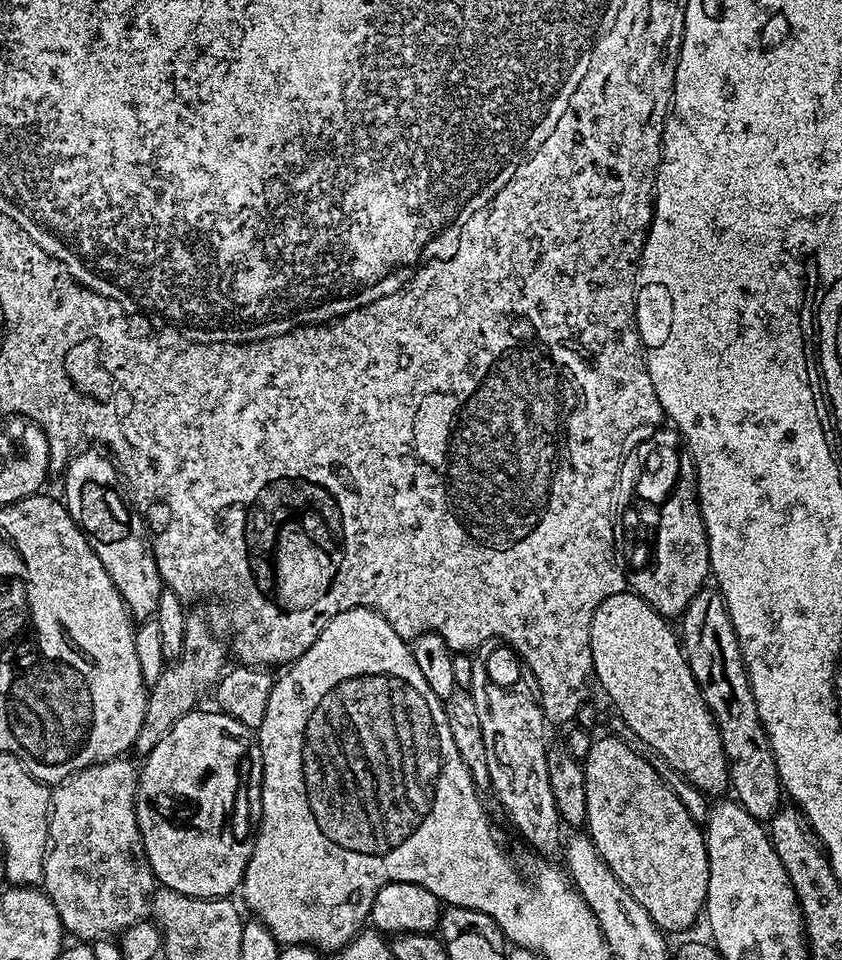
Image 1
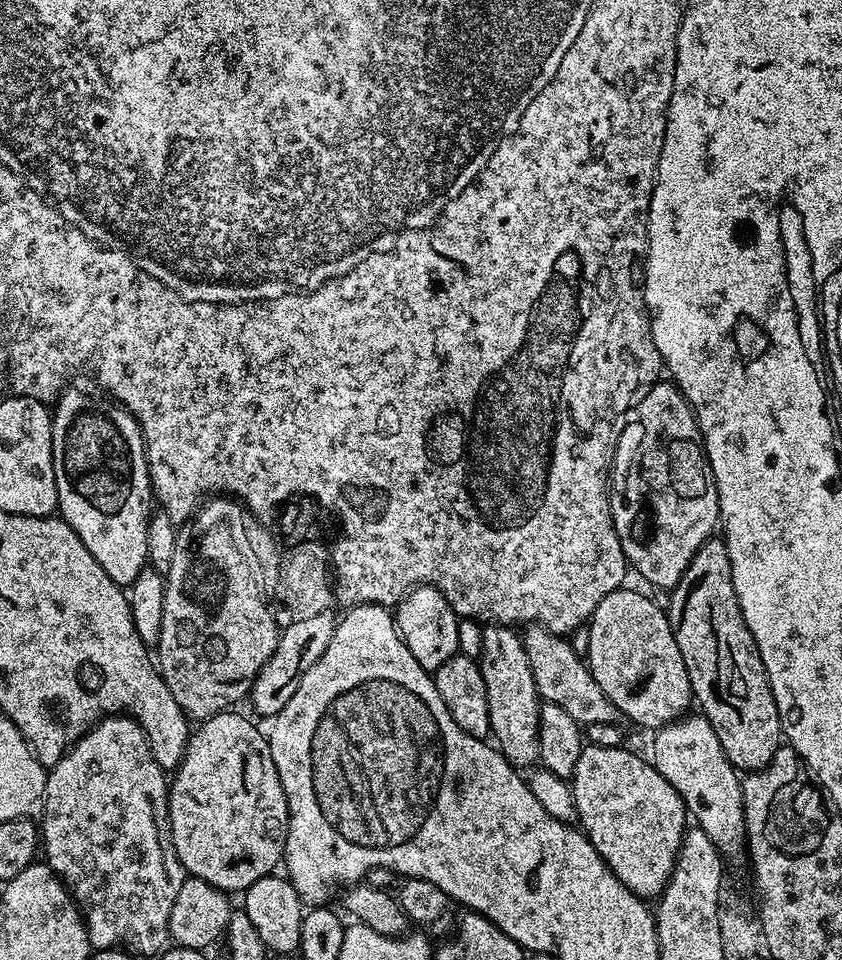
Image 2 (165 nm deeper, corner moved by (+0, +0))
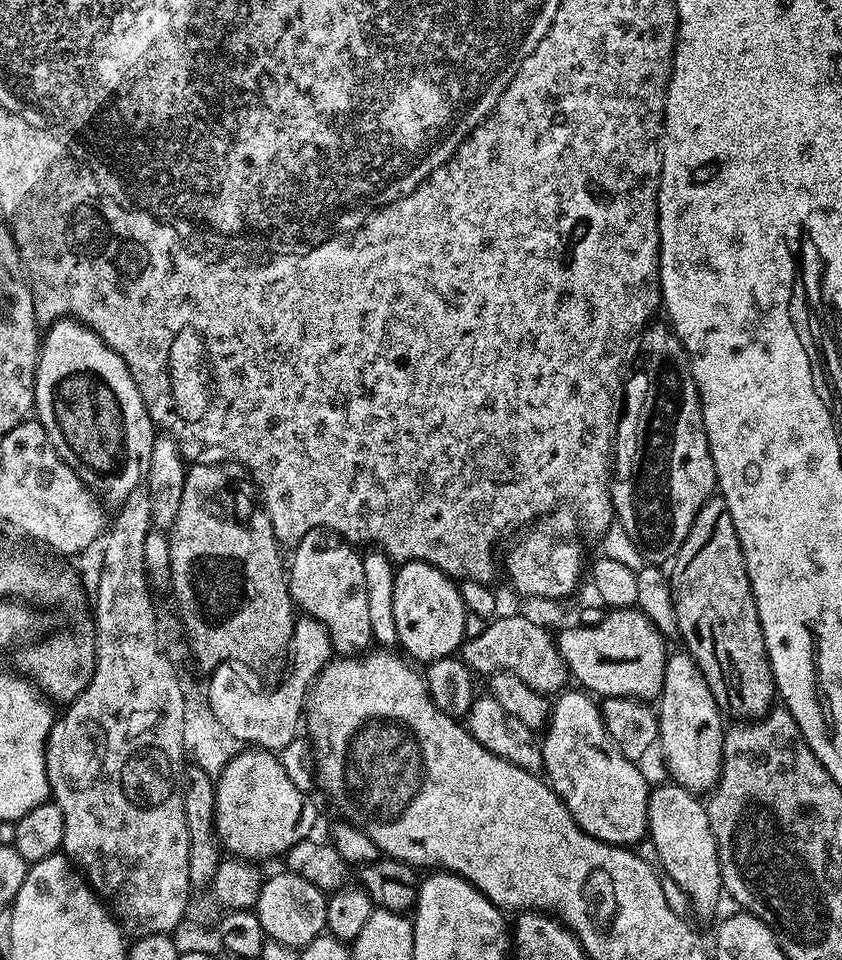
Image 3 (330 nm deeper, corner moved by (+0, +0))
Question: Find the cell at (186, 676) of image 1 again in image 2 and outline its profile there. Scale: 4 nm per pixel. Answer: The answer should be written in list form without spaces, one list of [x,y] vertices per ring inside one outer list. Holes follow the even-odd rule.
[[[212,498],[207,502],[201,503],[197,507],[194,515],[187,522],[179,525],[174,542],[174,559],[170,562],[170,570],[164,578],[164,605],[162,606],[162,634],[158,651],[160,651],[160,660],[158,656],[158,671],[170,694],[174,694],[174,702],[182,706],[184,715],[192,722],[203,722],[209,720],[214,714],[229,711],[240,699],[247,697],[252,691],[254,678],[262,670],[263,664],[274,654],[275,647],[278,646],[281,629],[276,623],[273,609],[270,607],[266,595],[260,590],[258,582],[258,558],[256,557],[257,545],[248,537],[248,528],[244,525],[244,516],[246,512],[235,499],[232,498]]]

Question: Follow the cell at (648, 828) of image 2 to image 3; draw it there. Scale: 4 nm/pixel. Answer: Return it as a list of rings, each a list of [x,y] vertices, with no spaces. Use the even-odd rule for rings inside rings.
[[[561,691],[550,708],[546,731],[543,733],[545,736],[542,736],[543,775],[586,835],[593,836],[604,844],[639,845],[648,831],[650,783],[640,773],[641,765],[624,757],[620,747],[612,740],[603,724],[601,705],[587,691],[568,691]]]

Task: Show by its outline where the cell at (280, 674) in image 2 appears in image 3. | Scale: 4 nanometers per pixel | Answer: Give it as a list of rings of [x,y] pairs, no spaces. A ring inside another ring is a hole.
[[[327,528],[308,531],[299,537],[296,544],[288,564],[288,589],[293,605],[301,613],[325,624],[330,634],[331,649],[337,655],[347,658],[363,653],[373,641],[363,555]]]

